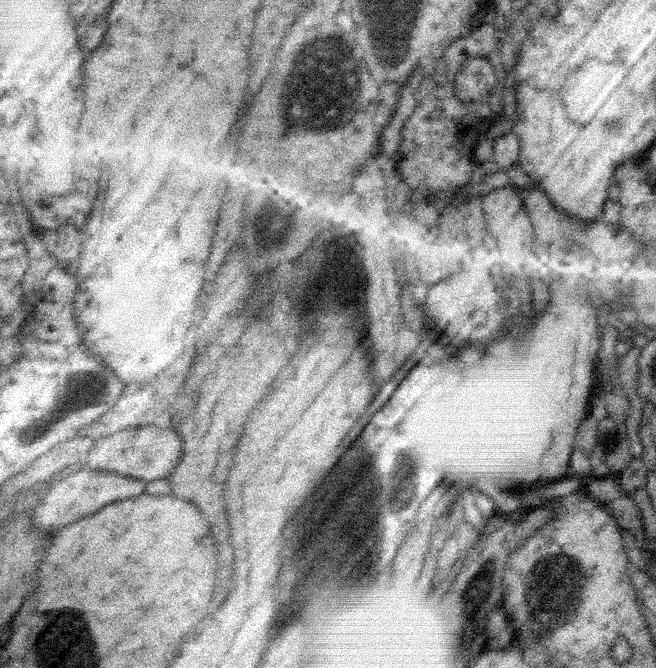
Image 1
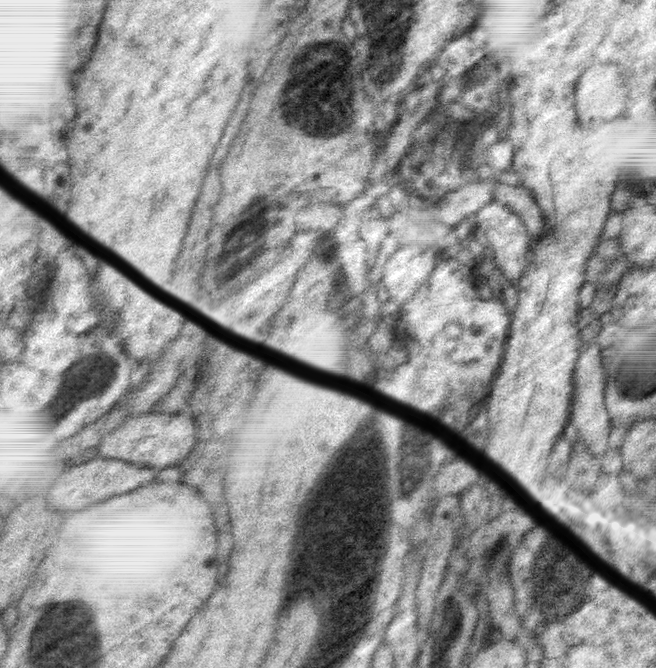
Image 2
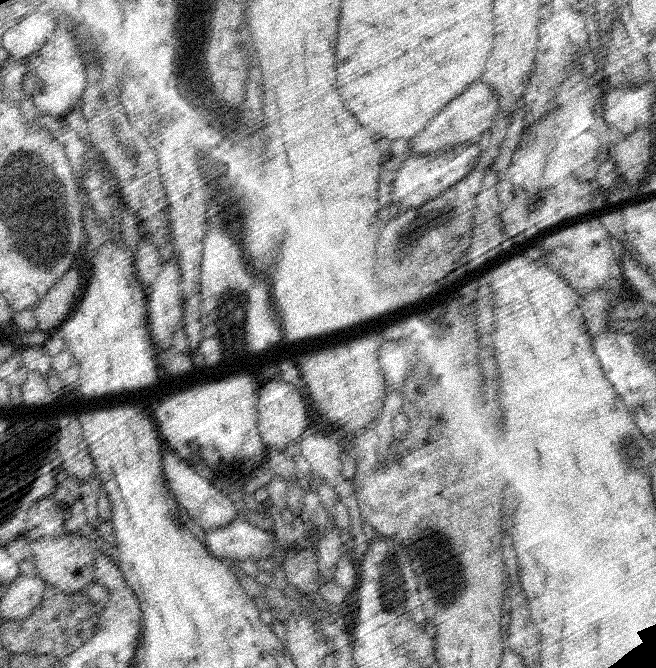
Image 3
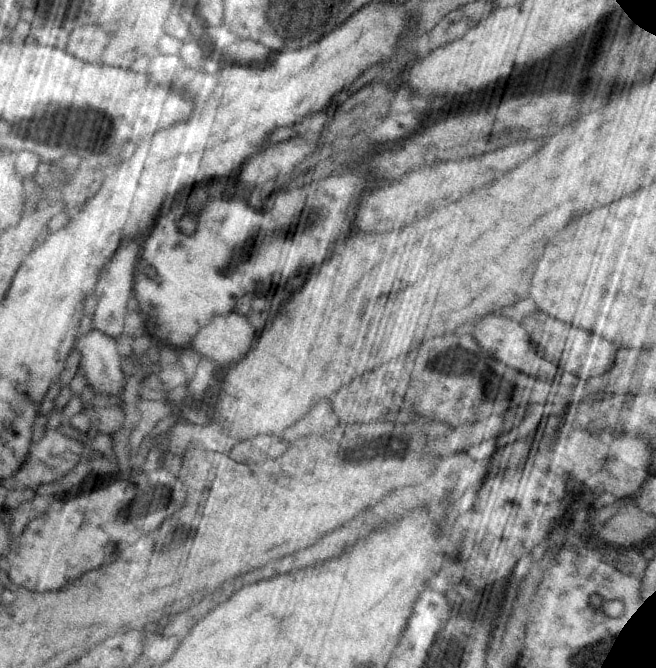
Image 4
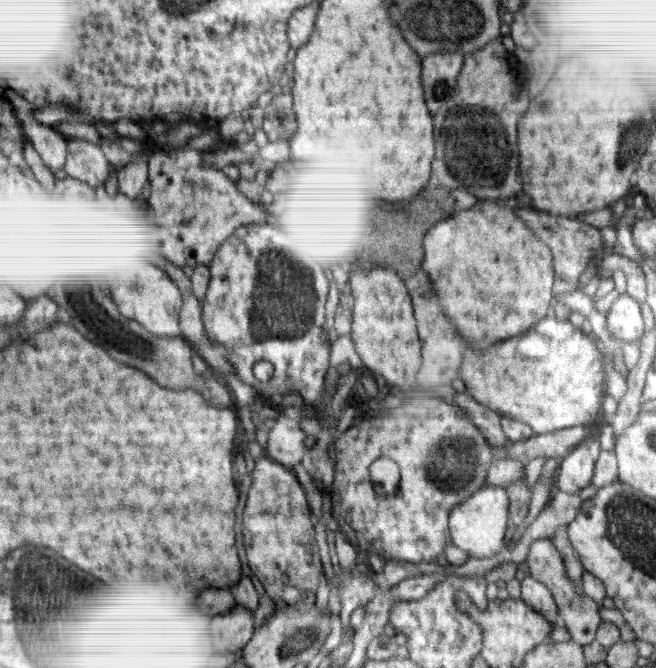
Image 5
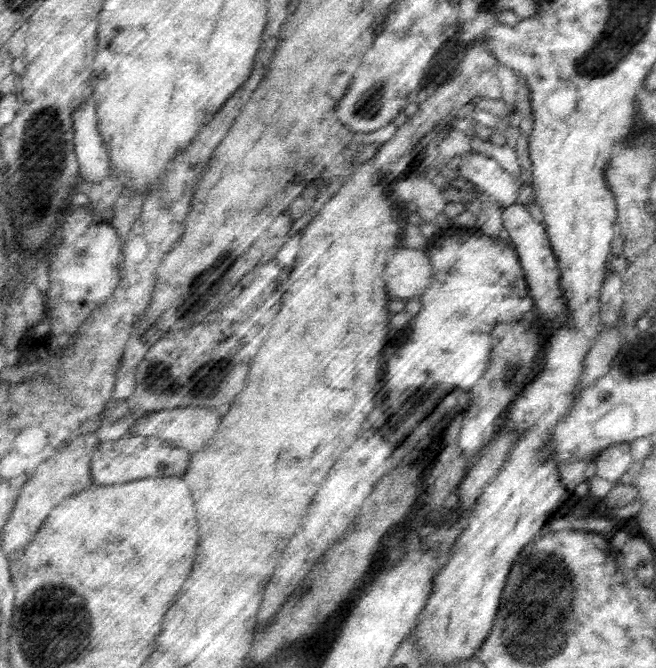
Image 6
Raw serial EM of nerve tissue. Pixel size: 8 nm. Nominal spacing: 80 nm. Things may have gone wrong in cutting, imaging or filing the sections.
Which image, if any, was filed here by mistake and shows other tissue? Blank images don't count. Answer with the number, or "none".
5

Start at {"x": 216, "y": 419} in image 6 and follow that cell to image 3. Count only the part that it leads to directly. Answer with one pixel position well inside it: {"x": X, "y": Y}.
{"x": 419, "y": 181}

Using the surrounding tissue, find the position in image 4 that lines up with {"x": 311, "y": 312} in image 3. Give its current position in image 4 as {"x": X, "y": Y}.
{"x": 360, "y": 281}

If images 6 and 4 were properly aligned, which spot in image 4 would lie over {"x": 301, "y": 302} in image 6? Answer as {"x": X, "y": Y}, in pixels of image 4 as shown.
{"x": 331, "y": 376}

